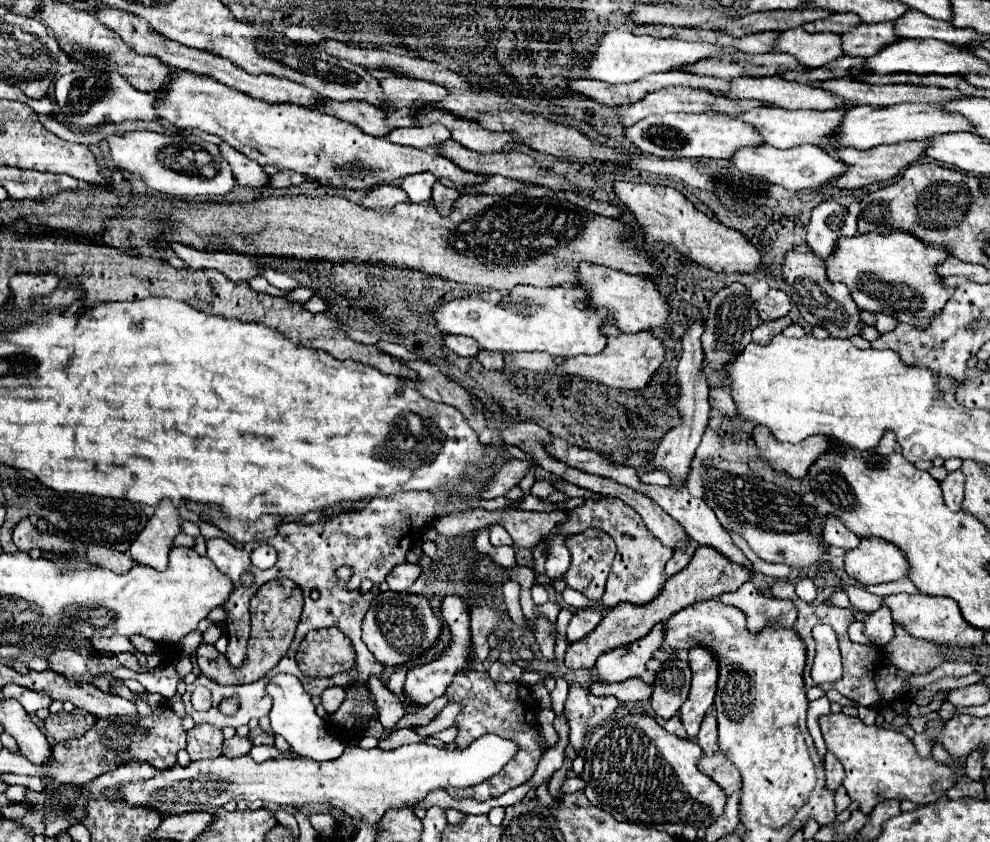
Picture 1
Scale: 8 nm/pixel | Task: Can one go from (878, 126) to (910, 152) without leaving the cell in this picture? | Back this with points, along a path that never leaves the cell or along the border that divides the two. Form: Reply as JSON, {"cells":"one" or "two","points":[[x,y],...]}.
{"cells":"two","points":[[838,148],[871,149],[871,147],[881,145],[928,140]]}

